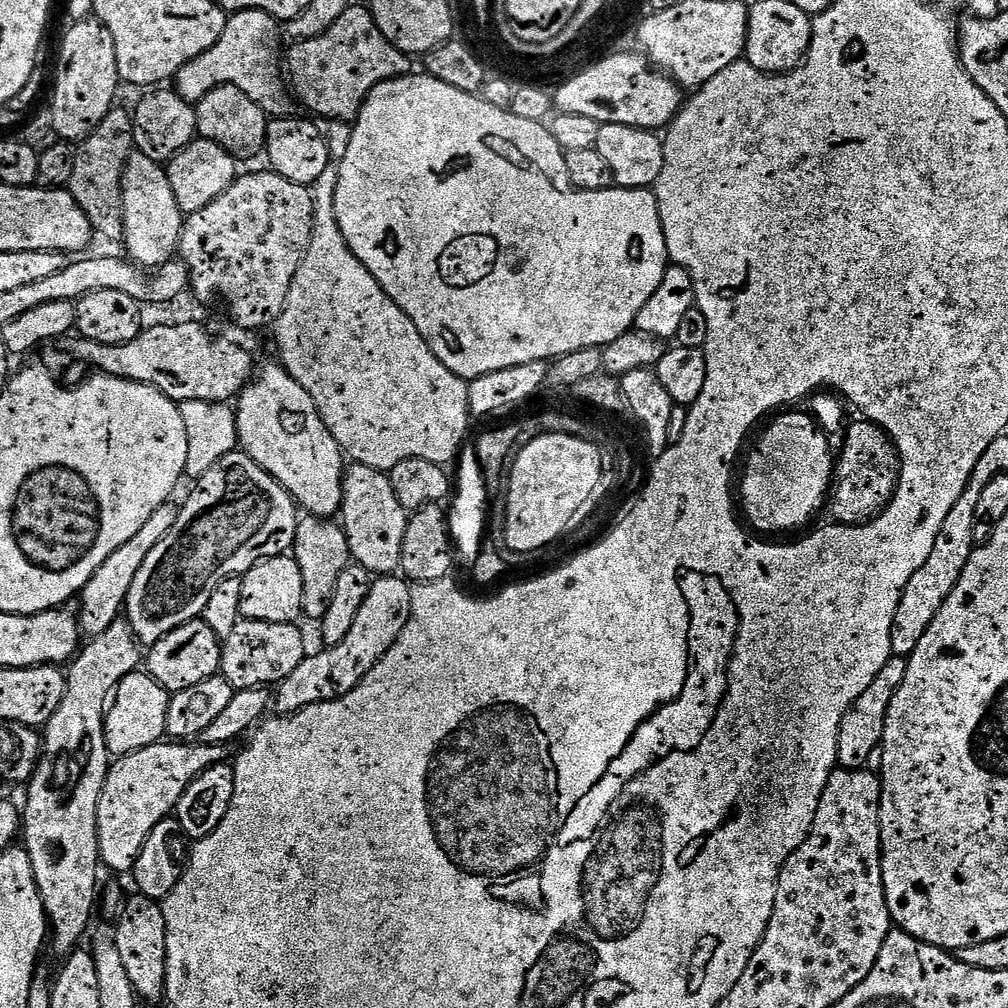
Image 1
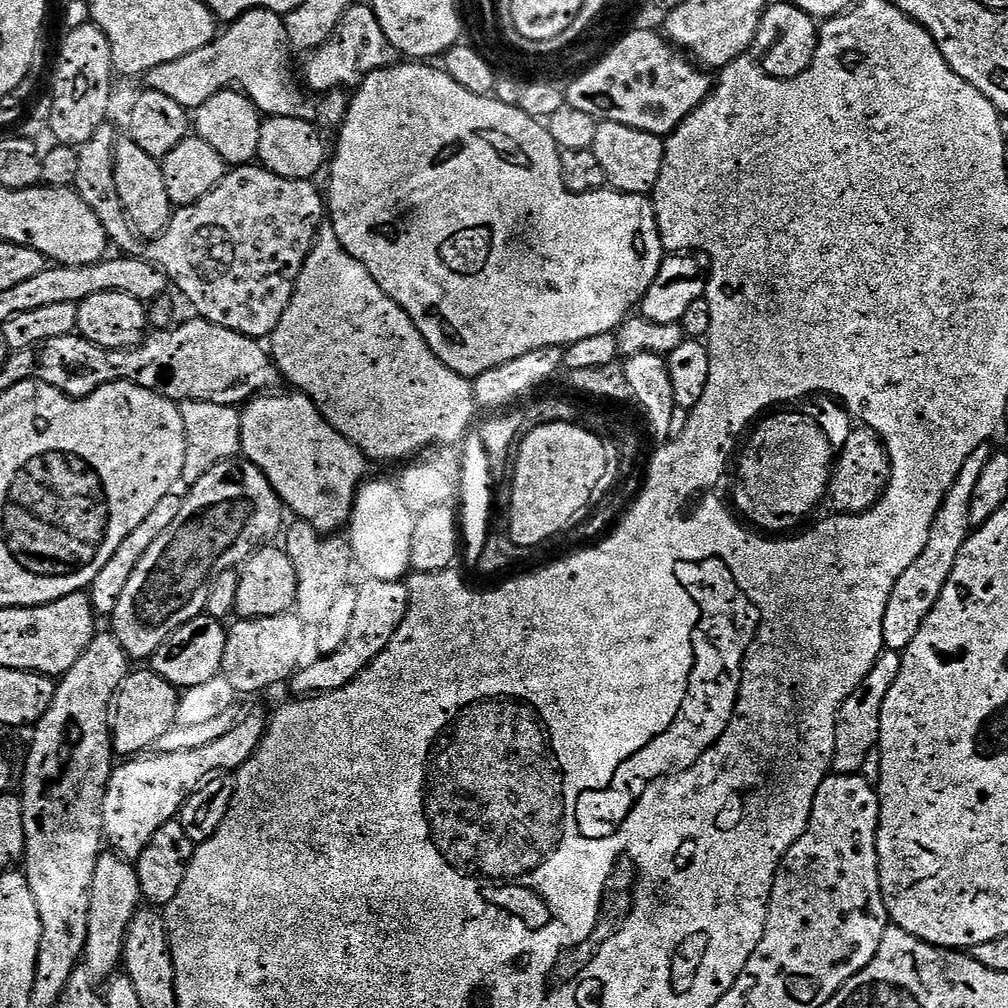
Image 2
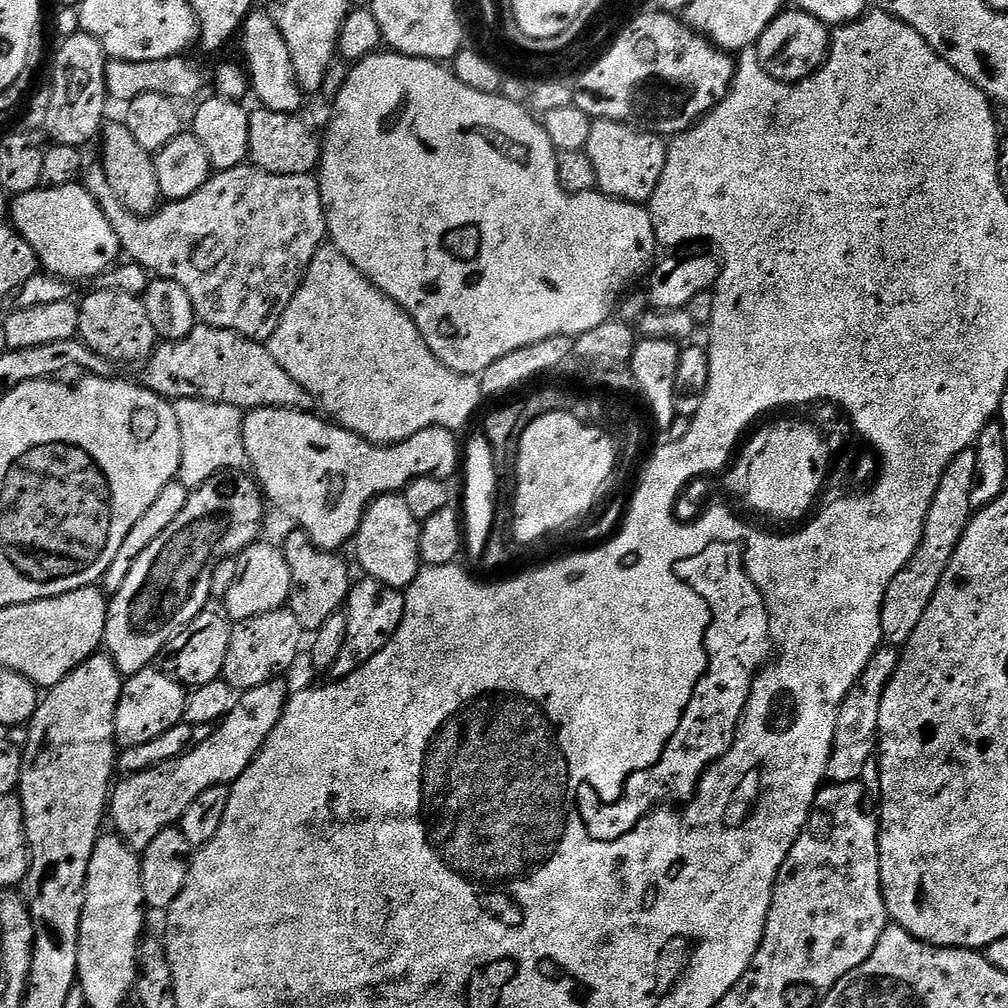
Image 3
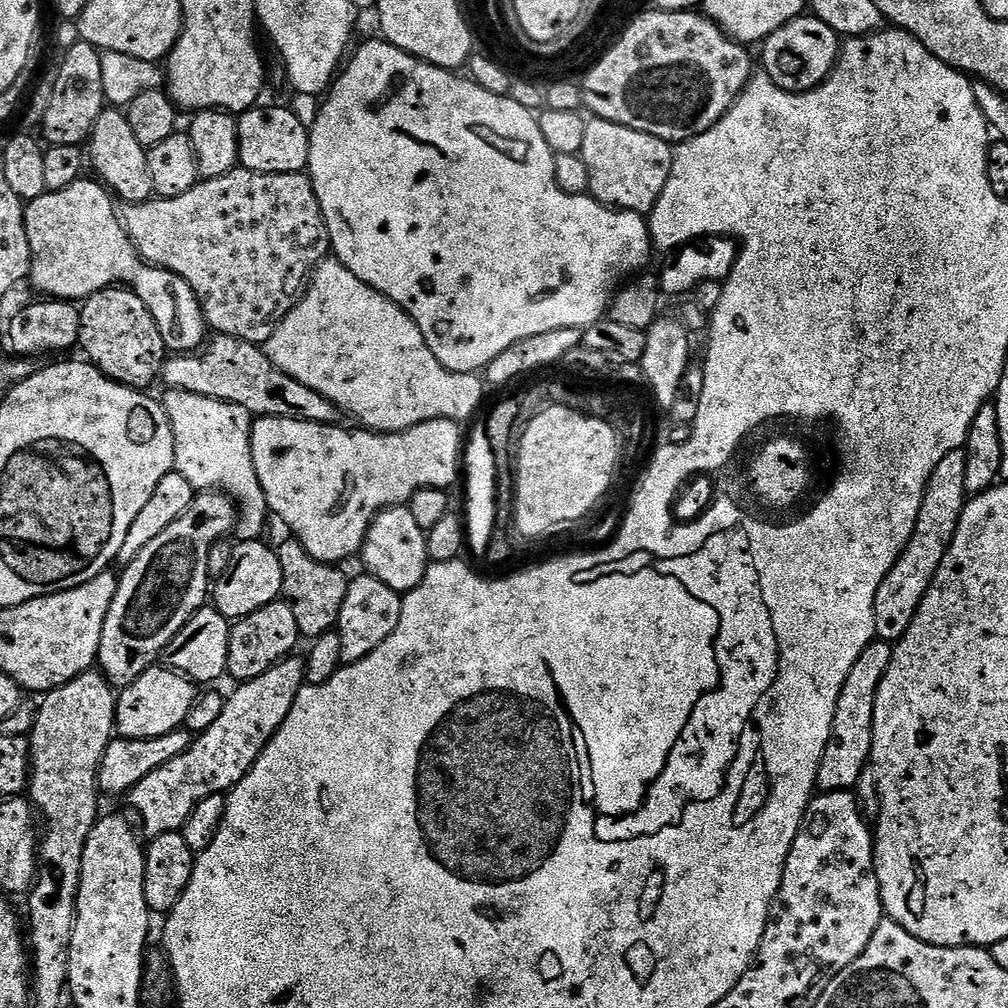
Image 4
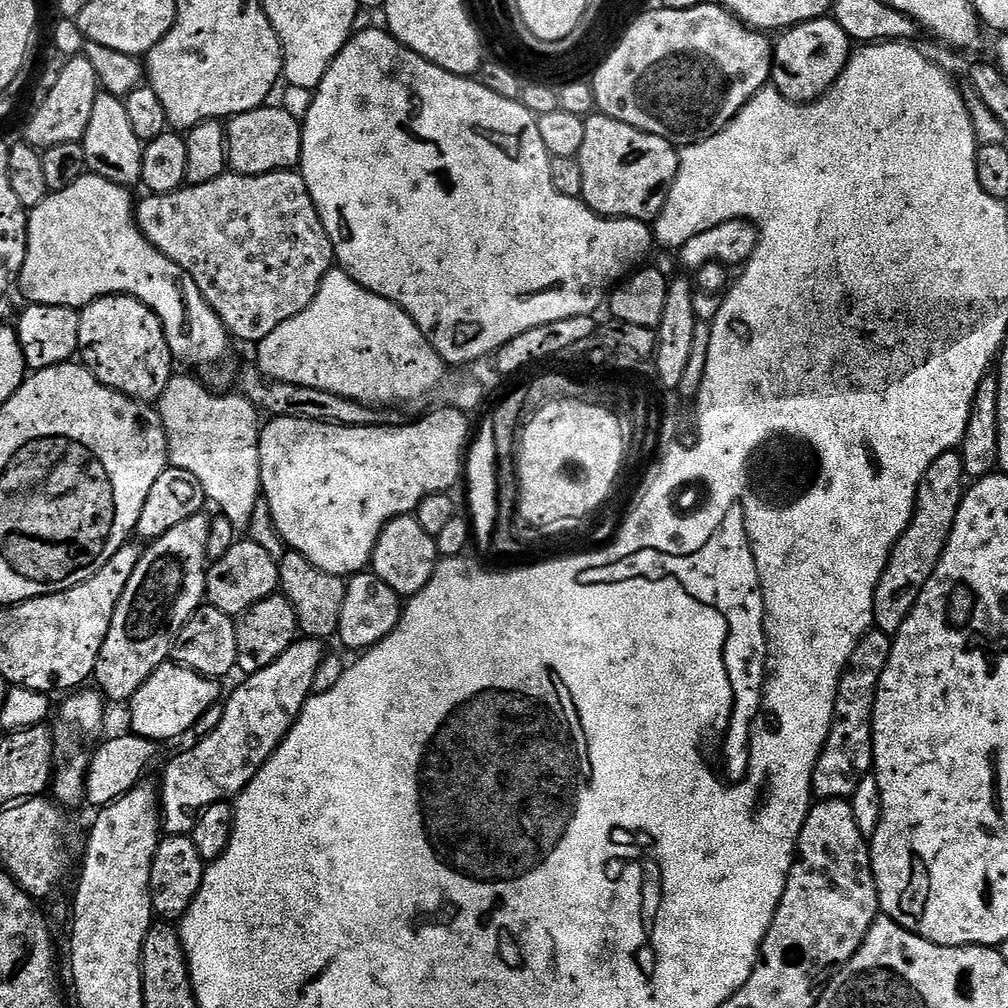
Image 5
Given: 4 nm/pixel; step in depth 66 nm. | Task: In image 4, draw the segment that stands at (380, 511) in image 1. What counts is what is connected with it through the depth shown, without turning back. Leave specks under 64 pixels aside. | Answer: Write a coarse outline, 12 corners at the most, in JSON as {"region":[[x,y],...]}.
{"region":[[407,506],[364,539],[367,575],[407,594],[428,569],[428,538]]}

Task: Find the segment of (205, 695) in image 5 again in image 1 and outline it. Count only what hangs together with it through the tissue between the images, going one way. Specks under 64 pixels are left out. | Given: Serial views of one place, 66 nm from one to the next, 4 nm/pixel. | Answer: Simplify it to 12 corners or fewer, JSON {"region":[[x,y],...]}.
{"region":[[131,672],[106,709],[104,737],[119,758],[166,736],[170,694]]}

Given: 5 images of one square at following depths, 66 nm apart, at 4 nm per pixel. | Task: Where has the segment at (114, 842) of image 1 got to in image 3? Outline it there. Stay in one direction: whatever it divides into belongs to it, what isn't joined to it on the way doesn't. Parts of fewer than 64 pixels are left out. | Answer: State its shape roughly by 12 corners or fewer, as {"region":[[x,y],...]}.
{"region":[[290,688],[239,693],[212,736],[125,775],[110,824],[143,854],[198,794],[232,785],[278,726]]}

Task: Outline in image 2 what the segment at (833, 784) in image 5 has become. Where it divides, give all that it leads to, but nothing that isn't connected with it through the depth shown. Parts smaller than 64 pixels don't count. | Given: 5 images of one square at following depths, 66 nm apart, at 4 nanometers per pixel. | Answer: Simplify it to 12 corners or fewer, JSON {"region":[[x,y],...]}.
{"region":[[880,653],[836,716],[831,771],[855,776],[880,742],[900,669]]}

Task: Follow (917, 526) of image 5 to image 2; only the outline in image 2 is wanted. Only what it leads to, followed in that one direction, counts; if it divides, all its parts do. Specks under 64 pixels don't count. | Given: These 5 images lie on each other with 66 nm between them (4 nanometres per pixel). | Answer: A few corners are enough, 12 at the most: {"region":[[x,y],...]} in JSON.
{"region":[[974,450],[940,504],[926,550],[894,582],[882,638],[903,653],[970,535]]}

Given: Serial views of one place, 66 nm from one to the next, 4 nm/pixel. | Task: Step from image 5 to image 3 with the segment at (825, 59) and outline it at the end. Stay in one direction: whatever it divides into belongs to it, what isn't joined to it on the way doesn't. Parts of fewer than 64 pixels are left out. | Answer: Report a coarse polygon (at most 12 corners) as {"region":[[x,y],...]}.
{"region":[[785,10],[757,40],[764,75],[797,84],[828,56],[829,25]]}

